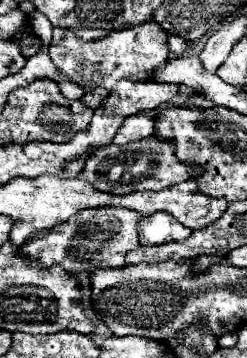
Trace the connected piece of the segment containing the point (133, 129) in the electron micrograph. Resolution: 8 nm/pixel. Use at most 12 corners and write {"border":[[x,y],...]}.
{"border":[[156,111],[124,119],[112,143],[124,145],[154,133]]}

